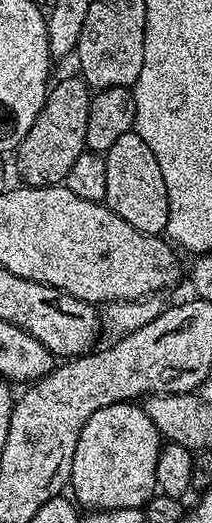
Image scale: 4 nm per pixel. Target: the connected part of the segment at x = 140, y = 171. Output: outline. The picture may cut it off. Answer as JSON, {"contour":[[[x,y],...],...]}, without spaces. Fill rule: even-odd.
{"contour":[[[134,132],[121,136],[103,155],[106,164],[106,196],[104,202],[126,224],[138,228],[138,232],[163,235],[168,229],[168,197],[162,180],[162,168],[150,152],[150,144]]]}

